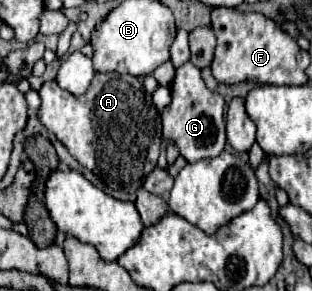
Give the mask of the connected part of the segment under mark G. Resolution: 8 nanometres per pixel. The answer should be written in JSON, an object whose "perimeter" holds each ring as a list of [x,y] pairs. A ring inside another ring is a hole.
{"perimeter":[[[190,61],[176,69],[176,79],[172,83],[172,103],[162,111],[162,135],[166,141],[174,141],[180,149],[180,155],[188,163],[196,163],[200,159],[218,157],[226,145],[224,131],[224,99],[210,91],[202,77],[200,69]]]}

